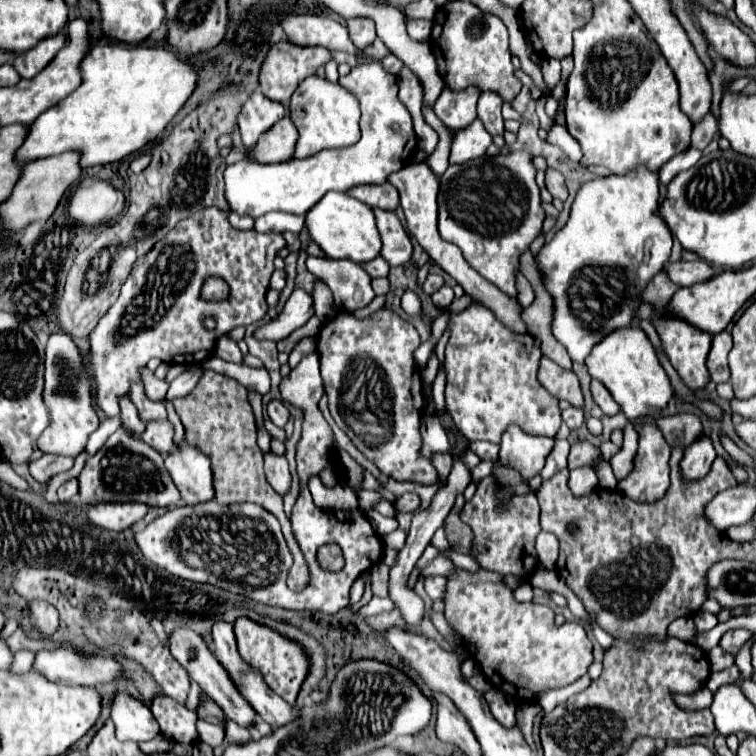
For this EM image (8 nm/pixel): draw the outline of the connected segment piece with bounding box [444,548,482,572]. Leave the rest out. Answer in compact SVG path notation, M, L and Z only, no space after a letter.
M450 548L444 550L444 554L446 554L454 564L456 564L456 568L470 570L470 572L480 572L480 570L482 570L482 566L478 564L478 560L472 558L472 556L468 556L468 554L456 554L456 552L452 552Z

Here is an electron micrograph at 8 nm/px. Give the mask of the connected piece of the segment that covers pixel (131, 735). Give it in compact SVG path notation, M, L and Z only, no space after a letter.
M118 690L110 704L110 718L116 724L118 740L152 740L158 736L160 728L154 720L150 708L138 698L130 696L126 690Z

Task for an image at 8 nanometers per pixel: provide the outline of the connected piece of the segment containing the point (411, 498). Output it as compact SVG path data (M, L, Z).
M404 494L396 500L396 510L398 512L414 512L420 508L420 498L416 494Z

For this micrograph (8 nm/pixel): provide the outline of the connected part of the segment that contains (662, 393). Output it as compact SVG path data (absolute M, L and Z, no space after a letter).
M620 328L608 334L602 342L598 342L590 356L586 358L586 366L592 378L600 380L614 400L620 404L622 414L634 422L640 416L658 416L674 396L670 380L642 328Z

